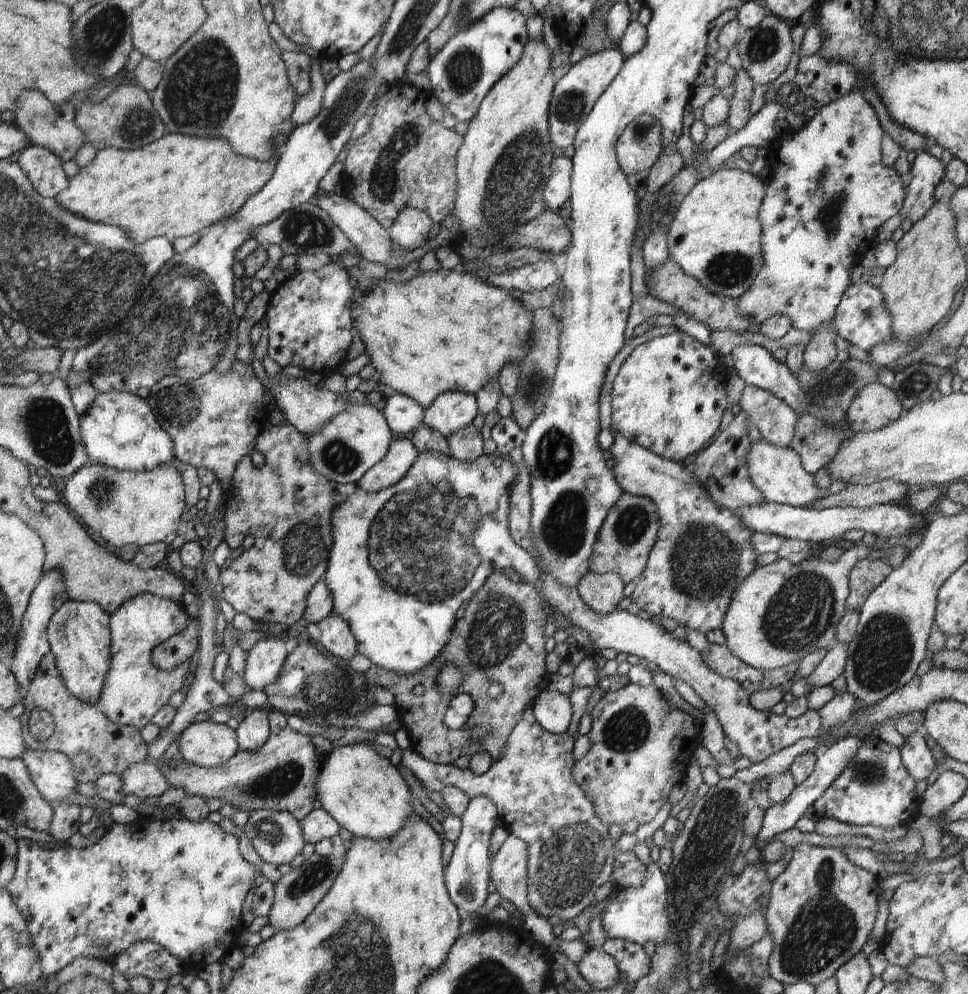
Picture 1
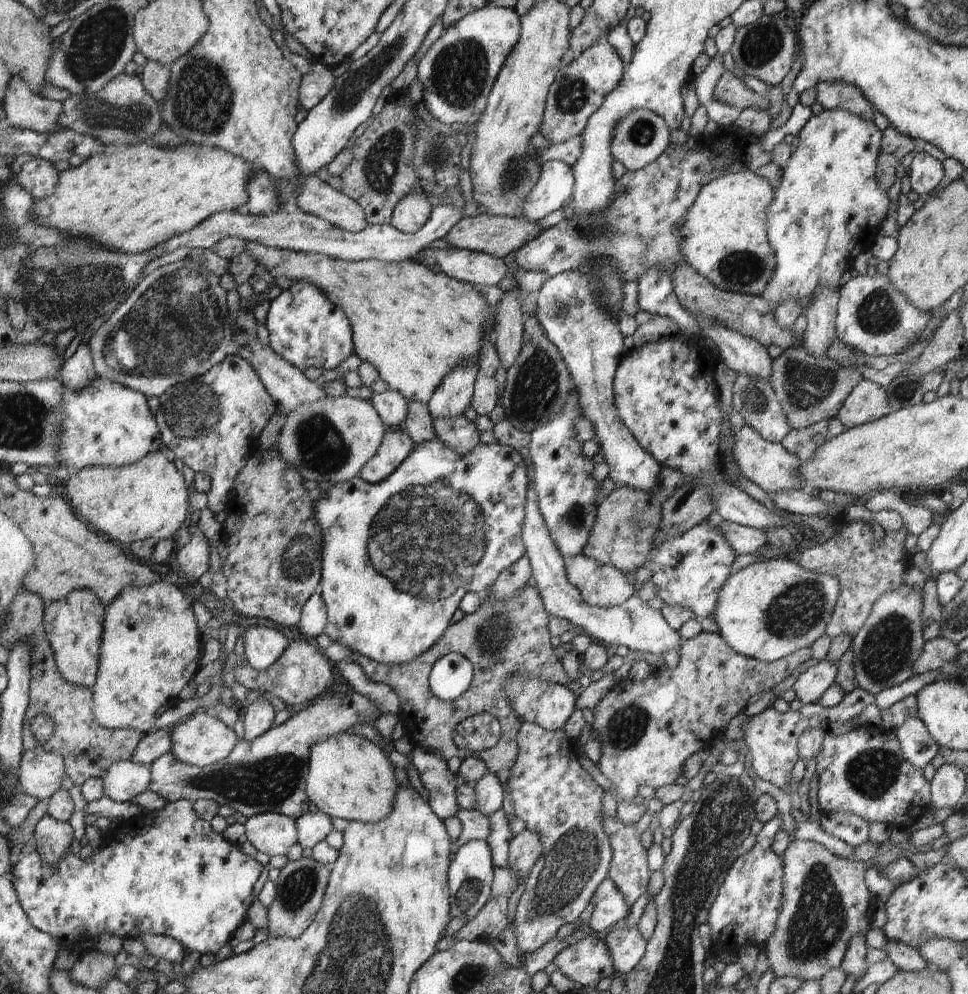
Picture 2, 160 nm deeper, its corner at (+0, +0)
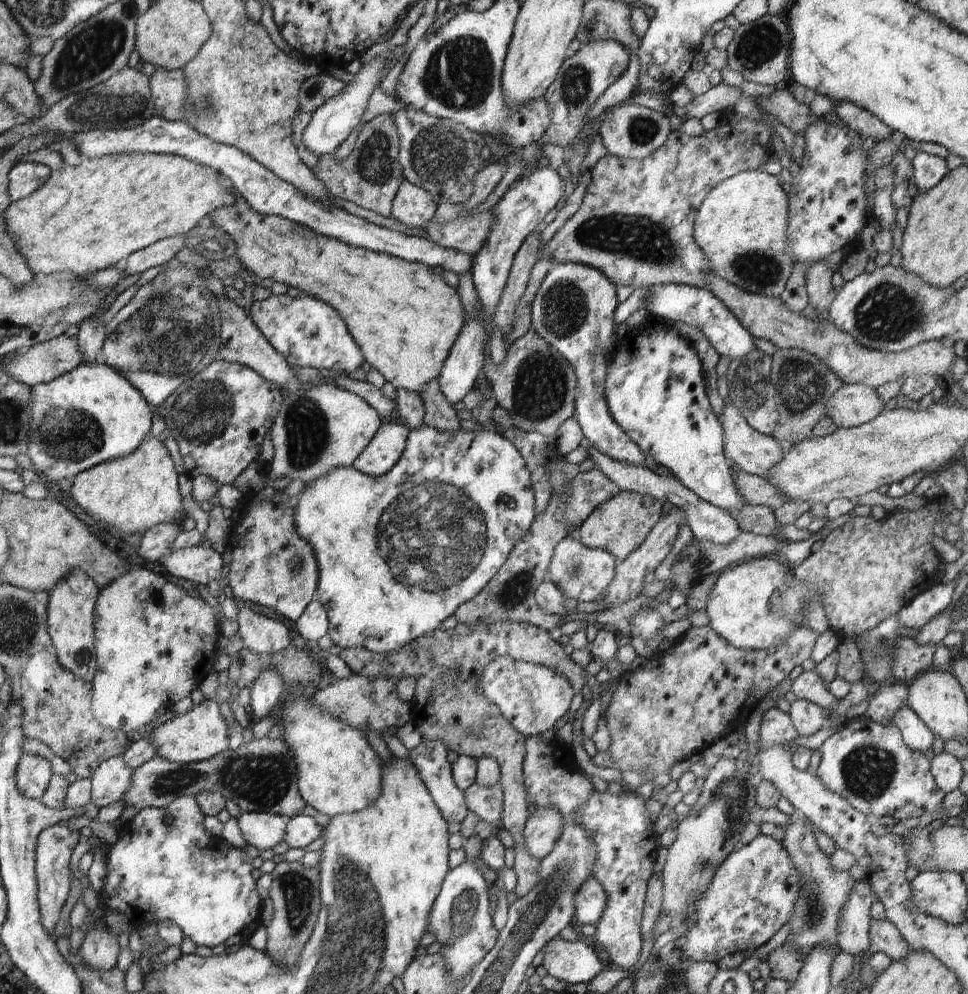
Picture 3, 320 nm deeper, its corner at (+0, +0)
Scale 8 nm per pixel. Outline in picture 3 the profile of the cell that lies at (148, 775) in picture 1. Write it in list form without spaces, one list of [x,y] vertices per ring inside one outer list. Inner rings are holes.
[[[120,755],[101,762],[90,778],[92,804],[102,808],[118,802],[132,778],[133,770],[124,764]]]

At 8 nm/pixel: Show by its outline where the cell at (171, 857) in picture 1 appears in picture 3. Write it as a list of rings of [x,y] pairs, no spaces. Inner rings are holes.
[[[184,795],[183,797],[177,797],[174,802],[171,802],[166,808],[155,809],[154,807],[144,807],[141,811],[138,811],[132,820],[125,825],[121,835],[118,837],[115,844],[111,845],[108,856],[106,858],[106,882],[100,892],[106,892],[108,896],[107,906],[108,909],[118,910],[122,912],[126,918],[128,918],[131,926],[137,926],[144,924],[158,924],[163,920],[174,921],[174,924],[182,930],[186,937],[188,937],[196,946],[206,946],[206,948],[214,948],[218,944],[222,944],[225,940],[228,940],[230,936],[236,936],[236,934],[242,935],[242,931],[248,928],[252,922],[256,922],[260,918],[261,914],[261,899],[256,890],[256,880],[252,878],[252,866],[250,865],[250,859],[244,852],[244,848],[237,847],[229,848],[224,846],[224,840],[221,838],[215,838],[210,836],[206,829],[204,829],[204,814],[200,810],[195,797]]]

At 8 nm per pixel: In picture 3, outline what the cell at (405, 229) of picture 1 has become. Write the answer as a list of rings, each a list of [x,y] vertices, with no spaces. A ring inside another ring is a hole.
[[[404,179],[397,190],[391,208],[391,217],[403,226],[421,227],[434,218],[437,204],[424,188]]]

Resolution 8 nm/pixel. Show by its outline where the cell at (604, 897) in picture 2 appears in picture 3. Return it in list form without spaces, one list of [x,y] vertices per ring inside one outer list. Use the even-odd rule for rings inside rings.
[[[590,875],[581,884],[577,895],[574,895],[574,925],[596,924],[606,908],[606,891],[604,887]]]

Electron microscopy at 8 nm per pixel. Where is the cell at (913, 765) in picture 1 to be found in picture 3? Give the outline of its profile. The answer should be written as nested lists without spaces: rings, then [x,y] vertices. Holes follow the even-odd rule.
[[[910,707],[899,708],[891,722],[901,730],[905,743],[913,751],[925,754],[926,750],[932,746],[935,734]]]

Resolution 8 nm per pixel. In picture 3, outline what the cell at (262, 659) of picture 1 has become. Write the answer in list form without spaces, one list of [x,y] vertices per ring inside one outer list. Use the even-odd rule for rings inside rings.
[[[239,604],[238,608],[238,636],[233,639],[220,636],[218,655],[228,654],[231,657],[242,649],[269,655],[290,646],[291,630],[285,621],[260,615],[248,605]]]

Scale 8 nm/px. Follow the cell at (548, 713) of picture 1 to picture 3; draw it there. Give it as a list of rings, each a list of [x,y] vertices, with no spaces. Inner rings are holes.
[[[509,656],[491,660],[479,678],[479,690],[501,710],[502,716],[526,738],[553,729],[570,708],[575,695],[568,679],[547,666],[517,661]]]

